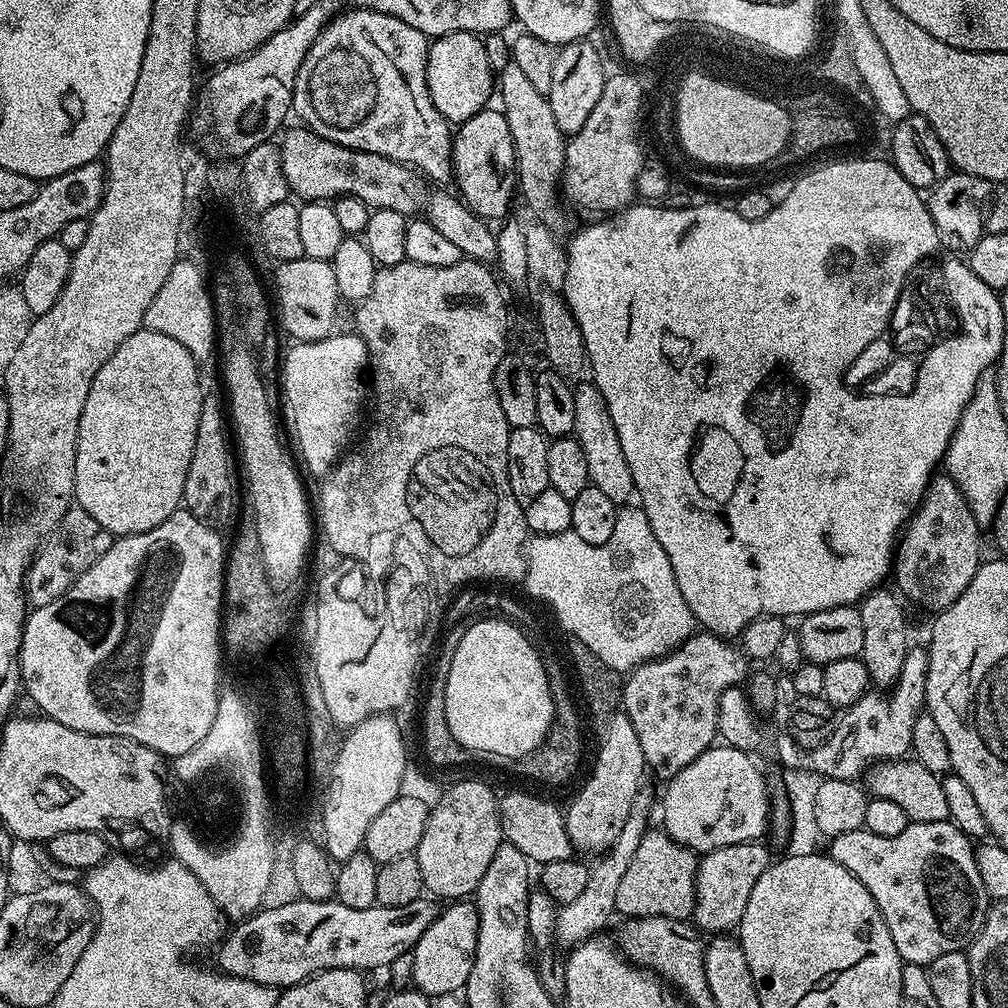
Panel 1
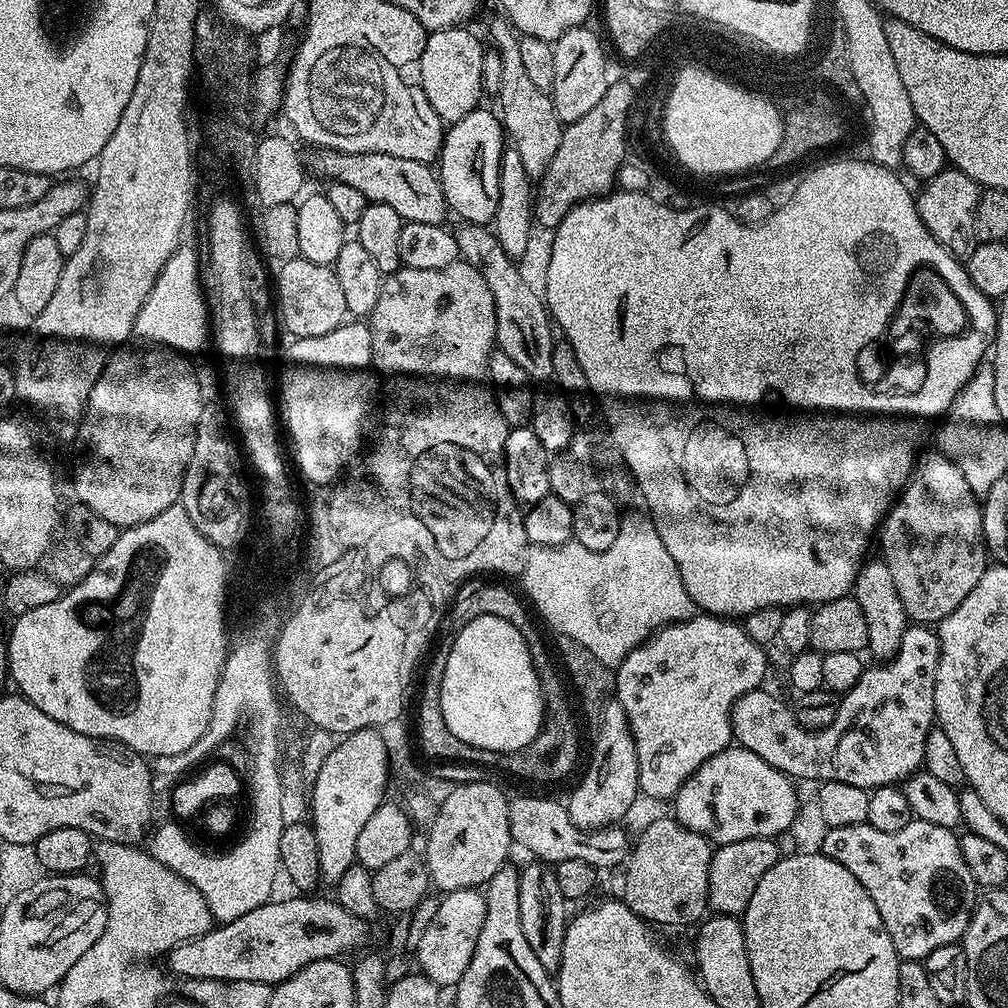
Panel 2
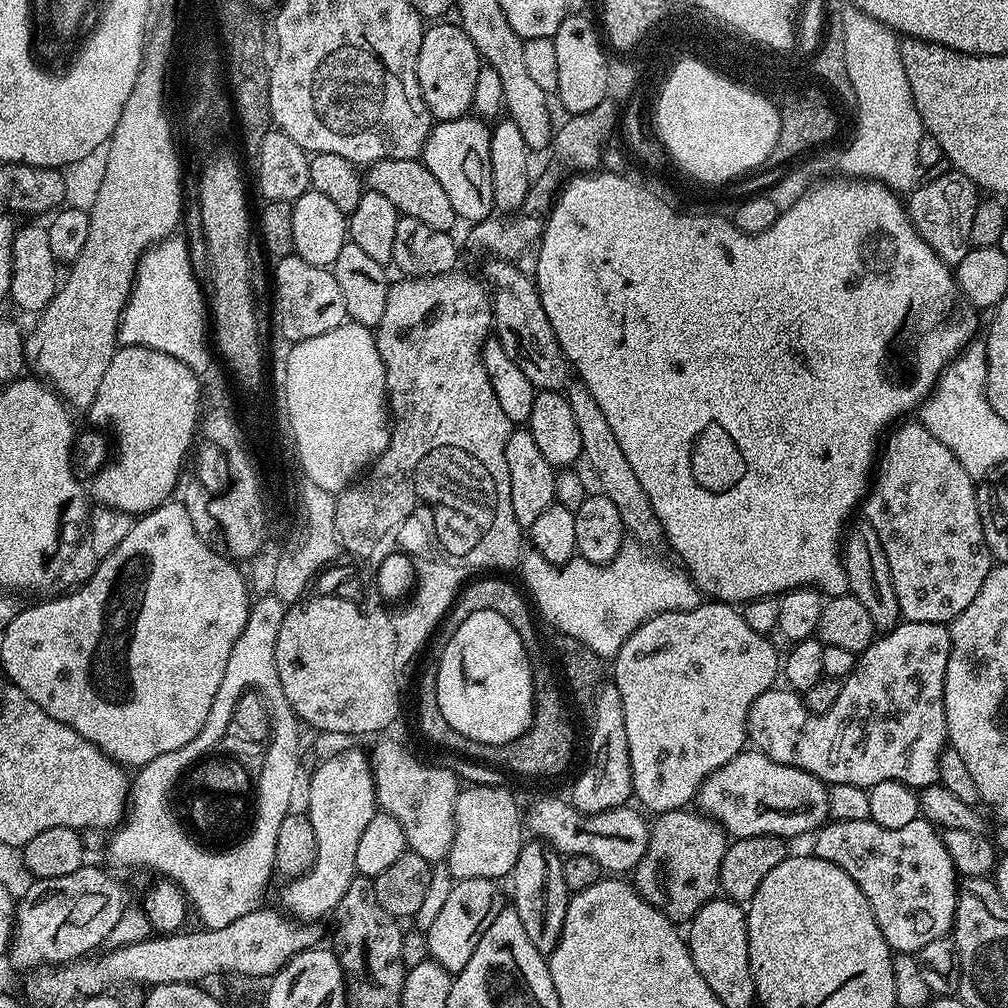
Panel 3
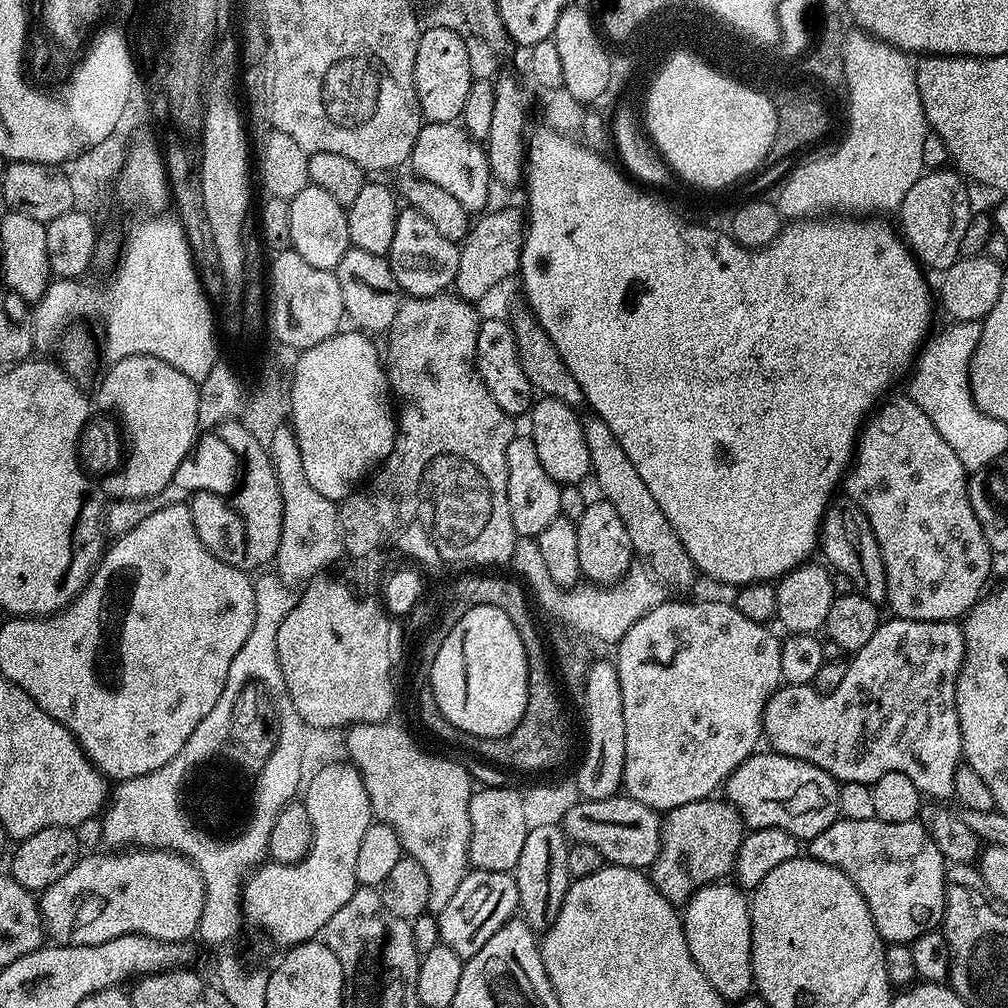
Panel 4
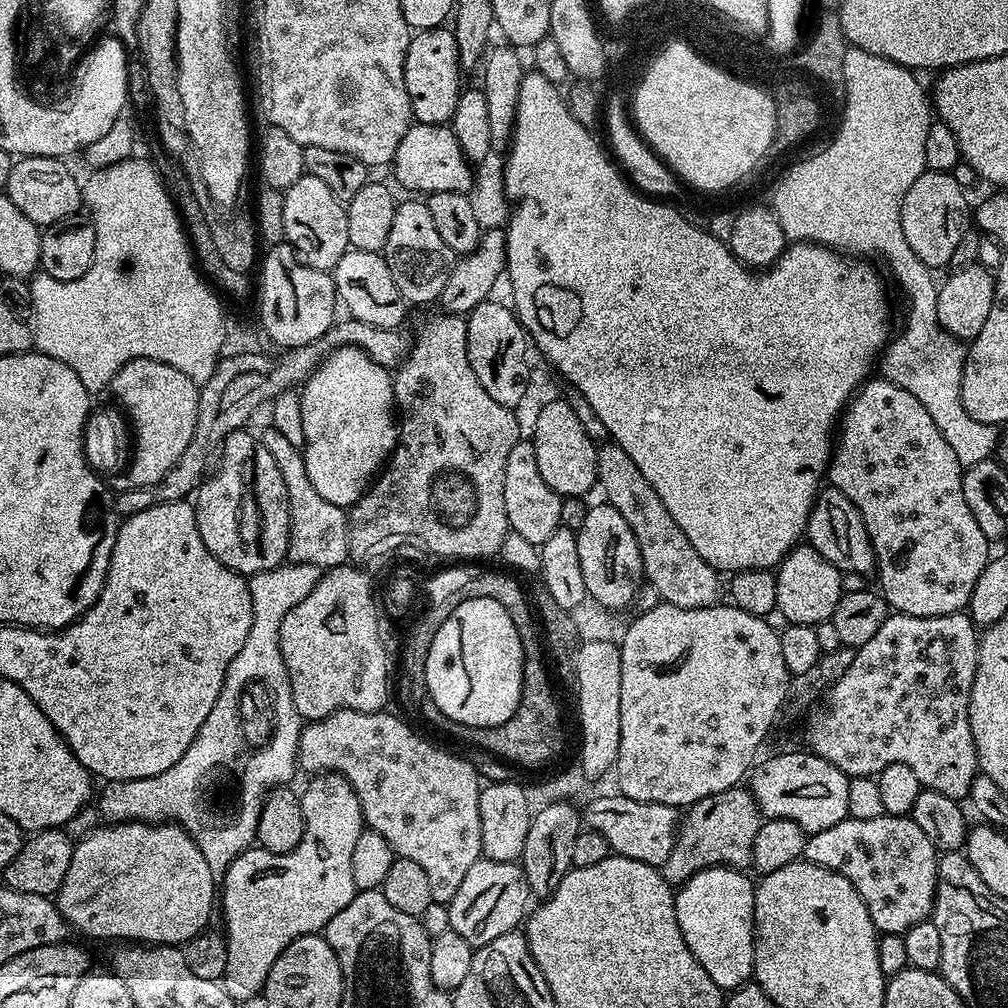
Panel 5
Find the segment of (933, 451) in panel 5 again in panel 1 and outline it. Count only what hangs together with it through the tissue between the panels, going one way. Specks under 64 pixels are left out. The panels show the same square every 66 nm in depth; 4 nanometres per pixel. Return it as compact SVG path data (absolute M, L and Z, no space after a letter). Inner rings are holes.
M937 474L928 483L928 489L920 500L920 505L904 525L897 541L894 553L894 580L896 576L895 591L909 605L917 604L925 608L931 614L939 614L948 608L970 586L970 578L980 568L982 555L980 556L980 532L982 526L977 523L962 490L953 482L947 474Z

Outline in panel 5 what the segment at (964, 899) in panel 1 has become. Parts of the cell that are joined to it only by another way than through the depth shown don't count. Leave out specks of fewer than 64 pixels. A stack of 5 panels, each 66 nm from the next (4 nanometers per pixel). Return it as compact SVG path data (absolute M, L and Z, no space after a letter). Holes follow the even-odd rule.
M880 815L876 818L861 820L847 819L830 826L821 832L813 832L804 841L803 859L809 860L823 868L834 870L858 890L862 902L866 902L866 910L870 910L870 918L874 922L877 933L904 933L910 926L918 926L918 922L929 919L936 901L936 862L938 853L935 846L926 838L926 833L914 822L911 815Z

